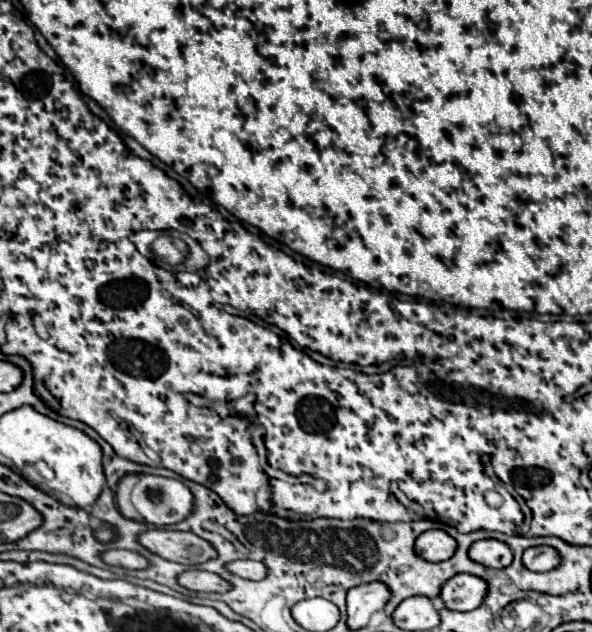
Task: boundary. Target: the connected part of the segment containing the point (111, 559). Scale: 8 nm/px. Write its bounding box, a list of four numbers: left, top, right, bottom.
[100,550,148,568]

